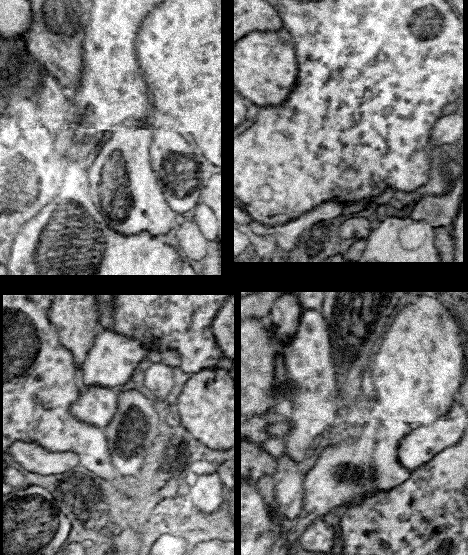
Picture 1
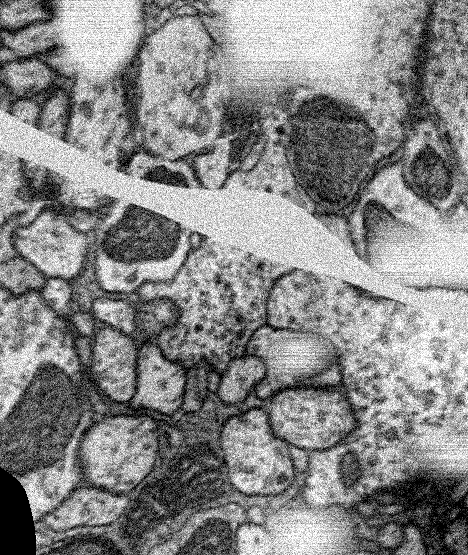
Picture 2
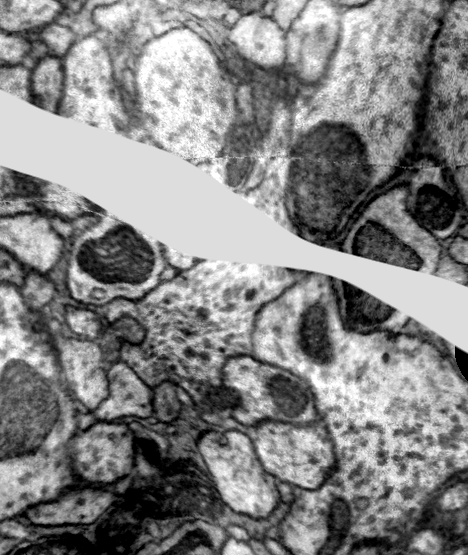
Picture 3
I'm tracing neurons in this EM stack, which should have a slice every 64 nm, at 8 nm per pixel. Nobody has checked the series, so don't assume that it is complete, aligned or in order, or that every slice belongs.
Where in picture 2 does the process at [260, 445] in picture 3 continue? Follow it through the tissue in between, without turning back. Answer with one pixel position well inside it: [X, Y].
[314, 419]

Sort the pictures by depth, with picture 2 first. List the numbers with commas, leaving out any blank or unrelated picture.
2, 3, 1

